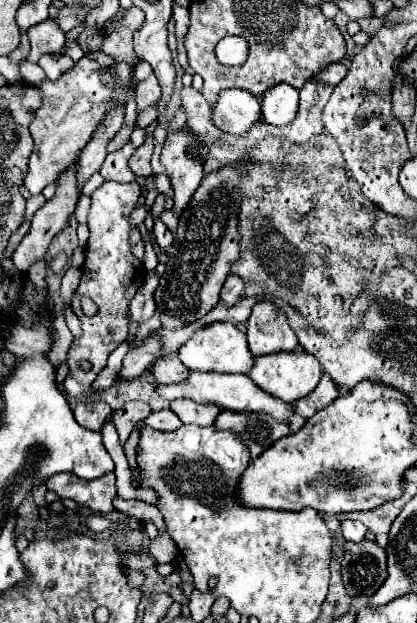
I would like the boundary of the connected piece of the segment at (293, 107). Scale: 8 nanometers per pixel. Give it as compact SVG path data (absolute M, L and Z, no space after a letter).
M280 83L260 97L260 105L264 123L288 125L298 111L298 91L286 83Z

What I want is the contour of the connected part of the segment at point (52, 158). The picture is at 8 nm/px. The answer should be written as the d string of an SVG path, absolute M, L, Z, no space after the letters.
M130 7L126 13L118 13L118 21L110 19L106 25L116 23L114 31L108 33L104 31L104 41L100 45L100 49L104 55L112 57L112 63L106 67L106 71L112 75L112 85L108 87L102 79L100 79L100 63L92 57L82 57L72 71L60 75L60 79L50 81L44 79L40 83L34 83L34 87L38 91L42 91L42 107L36 111L32 123L30 123L30 133L34 139L34 151L30 155L30 163L28 163L28 175L24 179L26 189L30 191L30 195L38 195L42 193L42 189L48 183L54 183L60 173L64 173L82 153L82 149L92 141L94 133L98 131L98 127L102 125L104 117L108 111L112 111L114 107L126 107L128 95L134 95L136 89L132 85L134 77L134 67L136 63L140 63L140 57L134 51L132 45L132 33L142 27L144 23L144 13L138 7Z

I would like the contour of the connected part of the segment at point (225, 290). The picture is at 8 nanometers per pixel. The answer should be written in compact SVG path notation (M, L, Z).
M230 275L220 291L220 299L226 305L234 305L242 297L242 293L244 293L244 281L238 275Z

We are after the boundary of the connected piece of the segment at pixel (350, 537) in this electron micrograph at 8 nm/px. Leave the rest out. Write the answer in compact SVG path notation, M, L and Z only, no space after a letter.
M344 521L342 523L342 535L346 541L362 543L364 535L366 535L366 527L360 521Z

